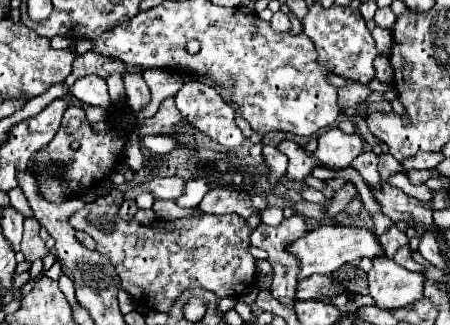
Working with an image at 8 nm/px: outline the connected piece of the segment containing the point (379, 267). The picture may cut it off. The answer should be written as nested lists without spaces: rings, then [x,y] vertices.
[[[378,257],[372,261],[374,267],[368,273],[370,297],[382,309],[408,307],[414,301],[422,299],[424,277],[412,273],[402,265],[396,265],[388,257]]]

